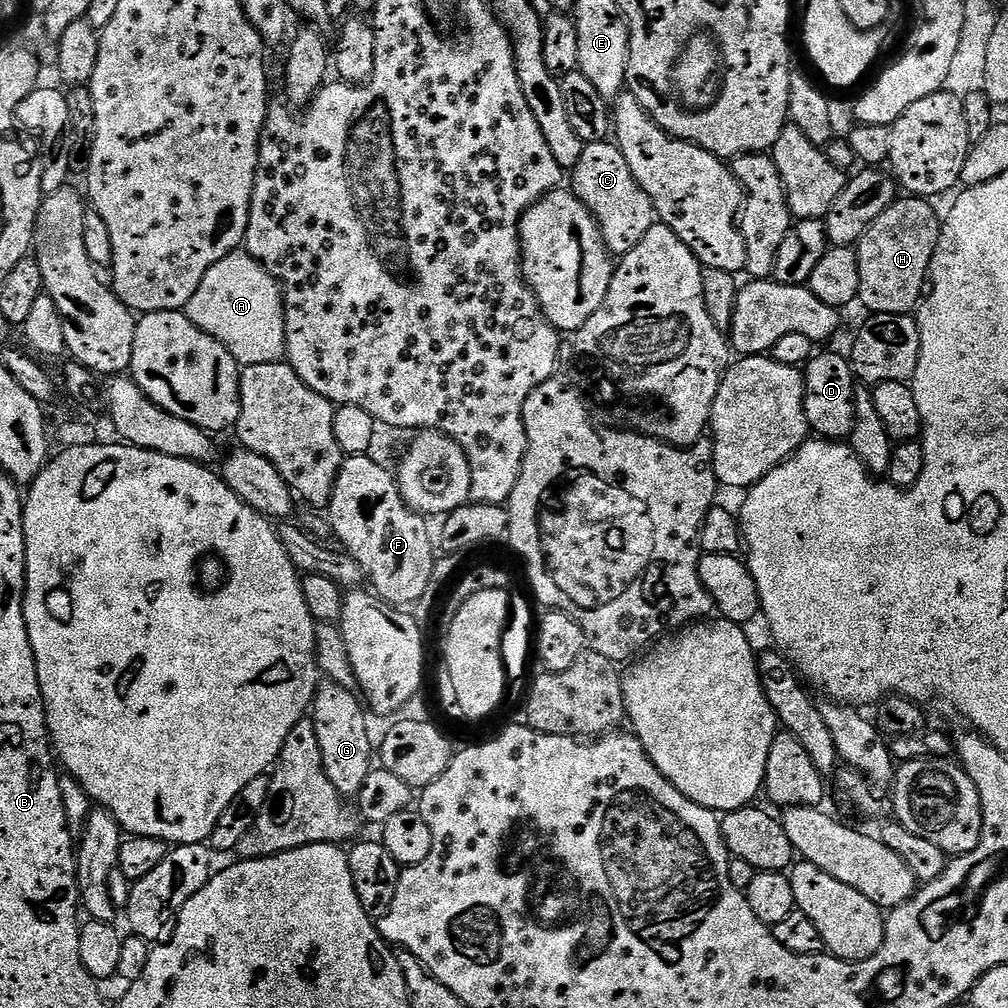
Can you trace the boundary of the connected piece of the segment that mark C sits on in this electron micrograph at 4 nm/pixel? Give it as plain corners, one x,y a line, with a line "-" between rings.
599,140
593,144
585,144
578,166
571,169
570,180
571,176
571,191
576,193
576,197
583,204
591,208
593,216
600,221
613,257
625,256
631,248
638,246
638,242
646,238
646,230
650,230
657,223
656,207
650,194
646,194
646,190
638,186
634,174
630,172
629,163
615,142

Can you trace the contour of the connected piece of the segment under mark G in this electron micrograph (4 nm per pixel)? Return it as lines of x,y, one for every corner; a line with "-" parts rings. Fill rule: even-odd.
329,680
321,681
312,700
310,718
322,750
323,768
334,788
345,798
357,797
374,762
374,740
368,732
367,711
347,686

